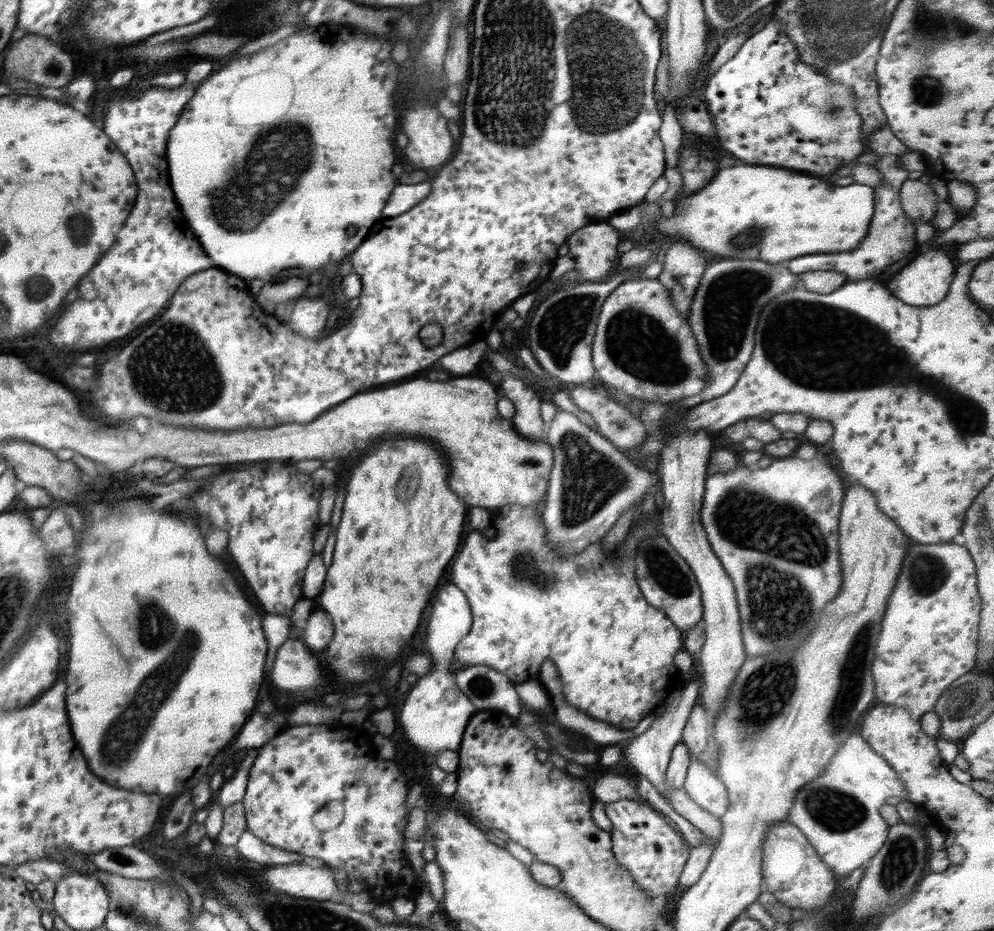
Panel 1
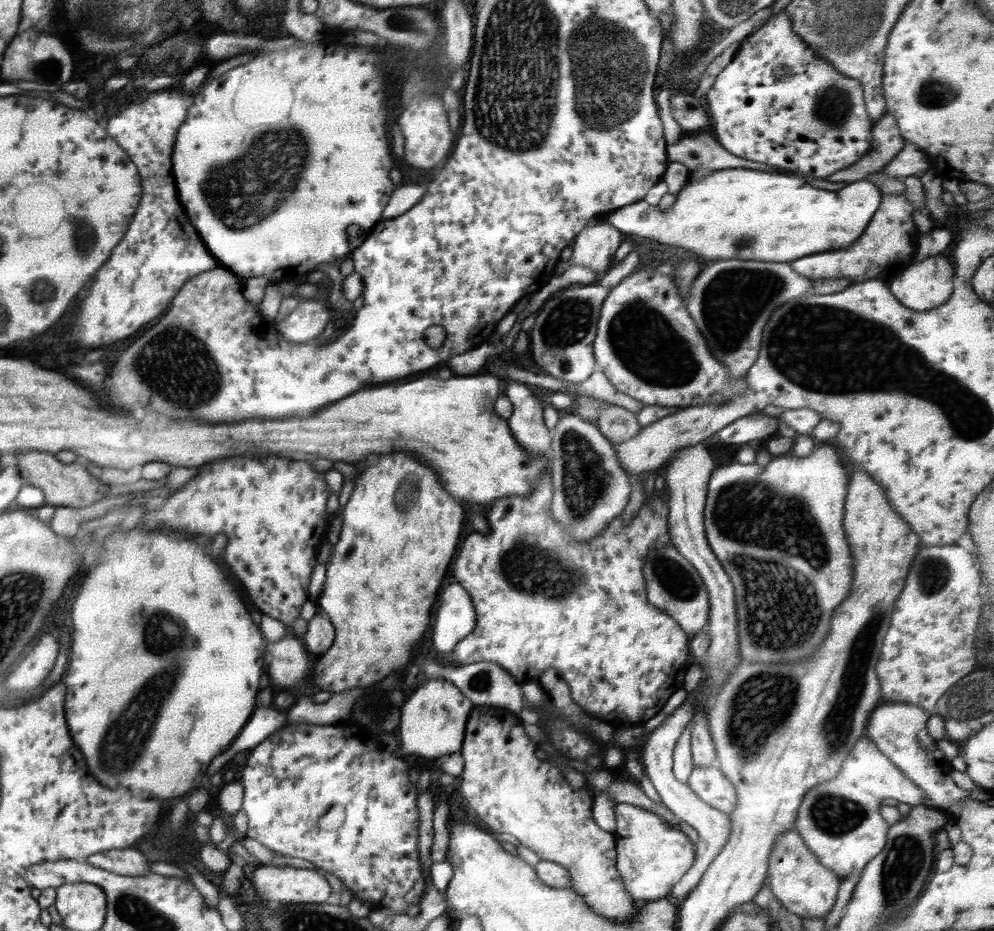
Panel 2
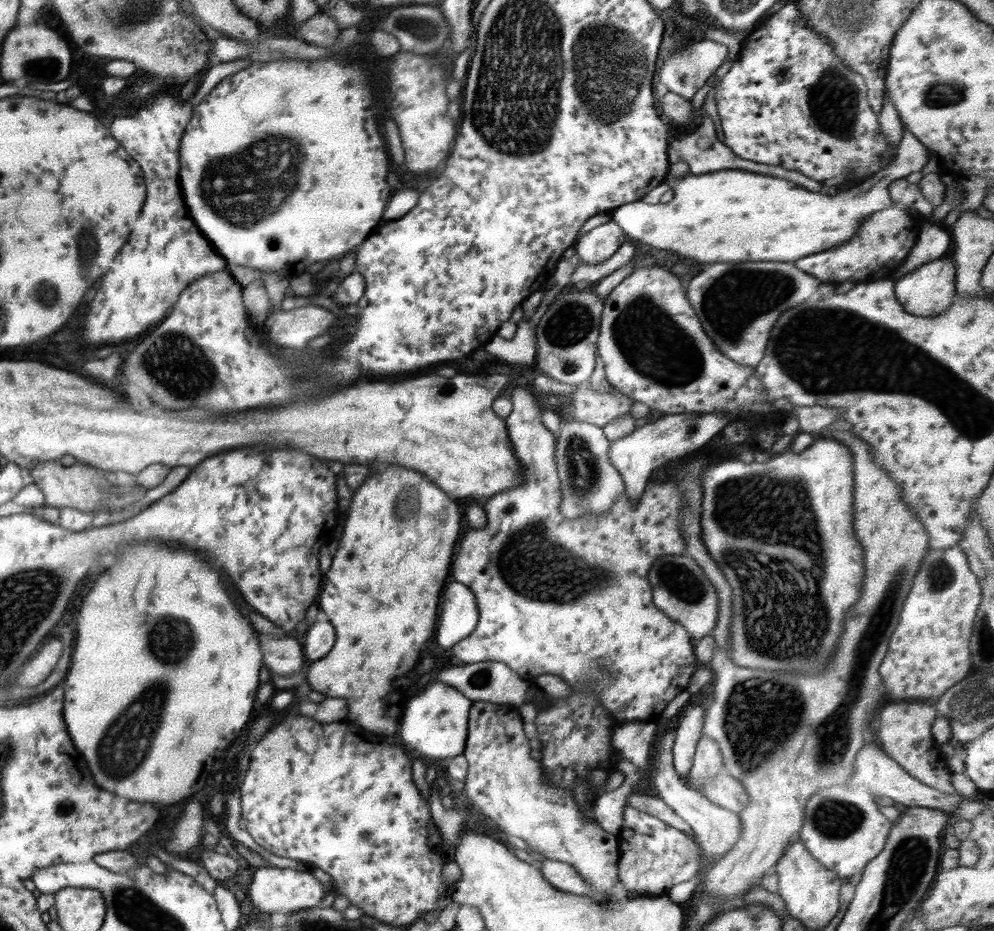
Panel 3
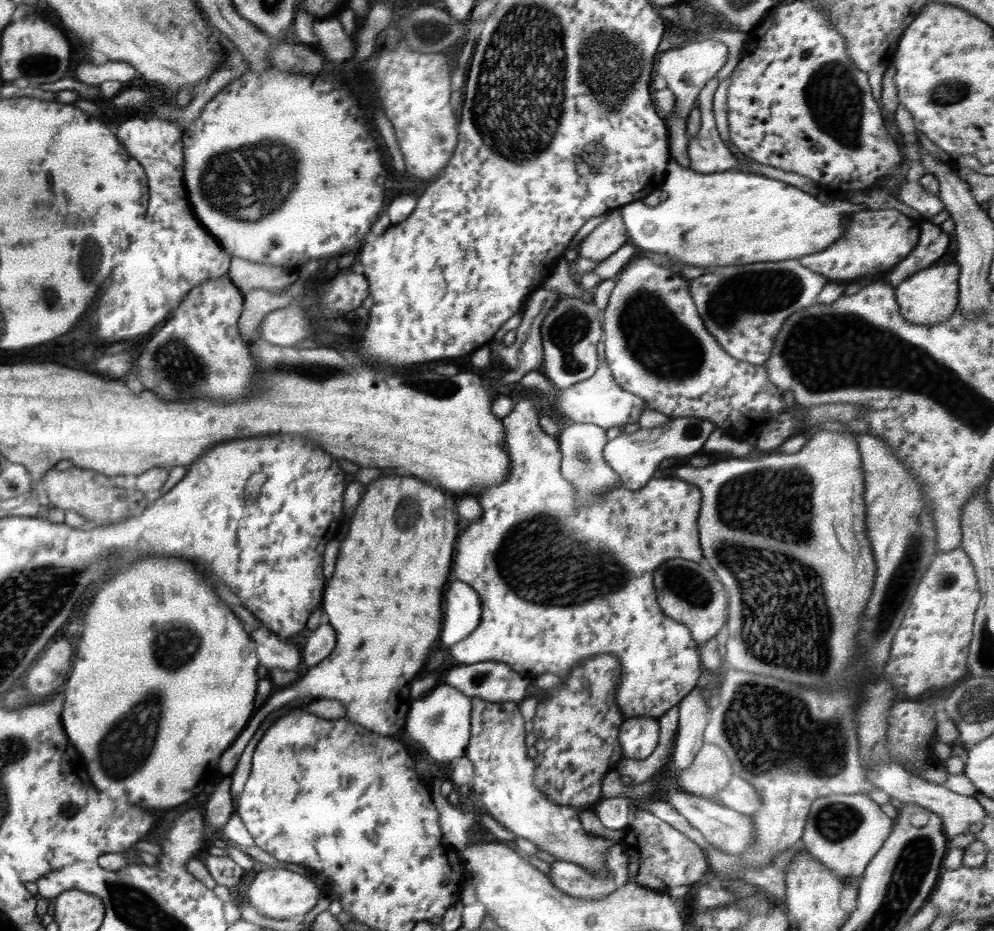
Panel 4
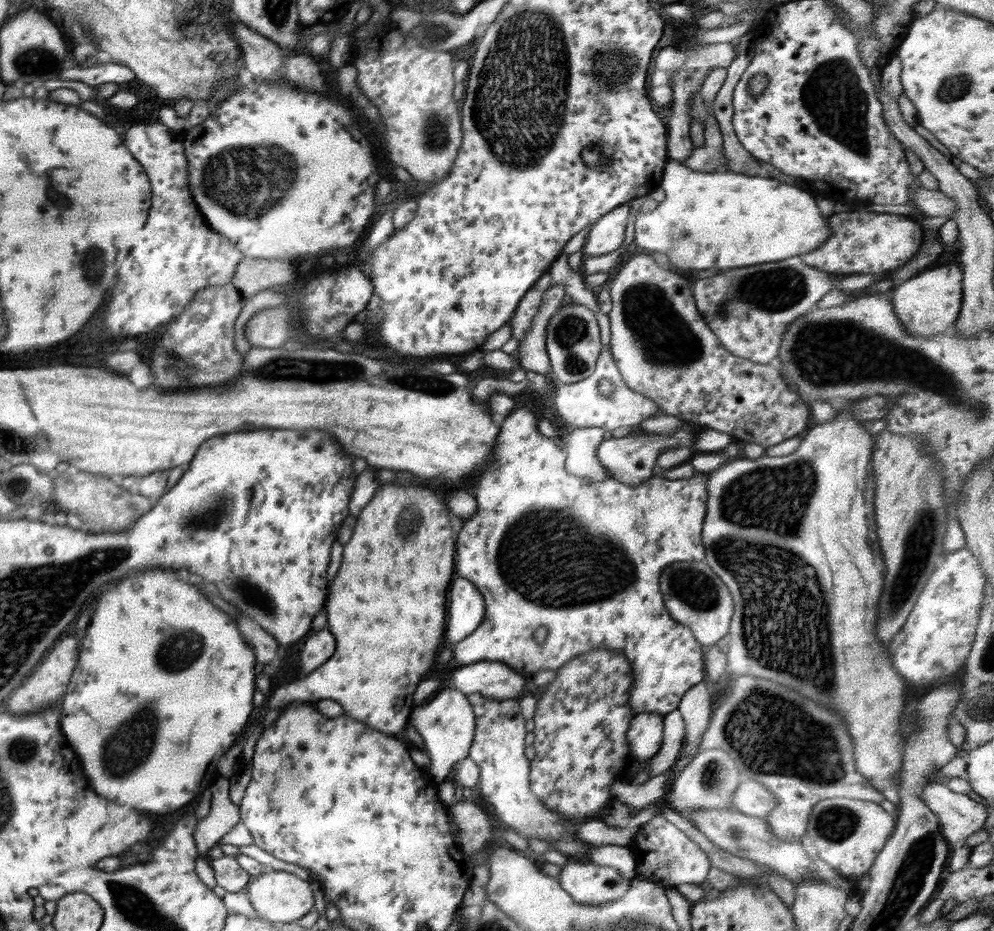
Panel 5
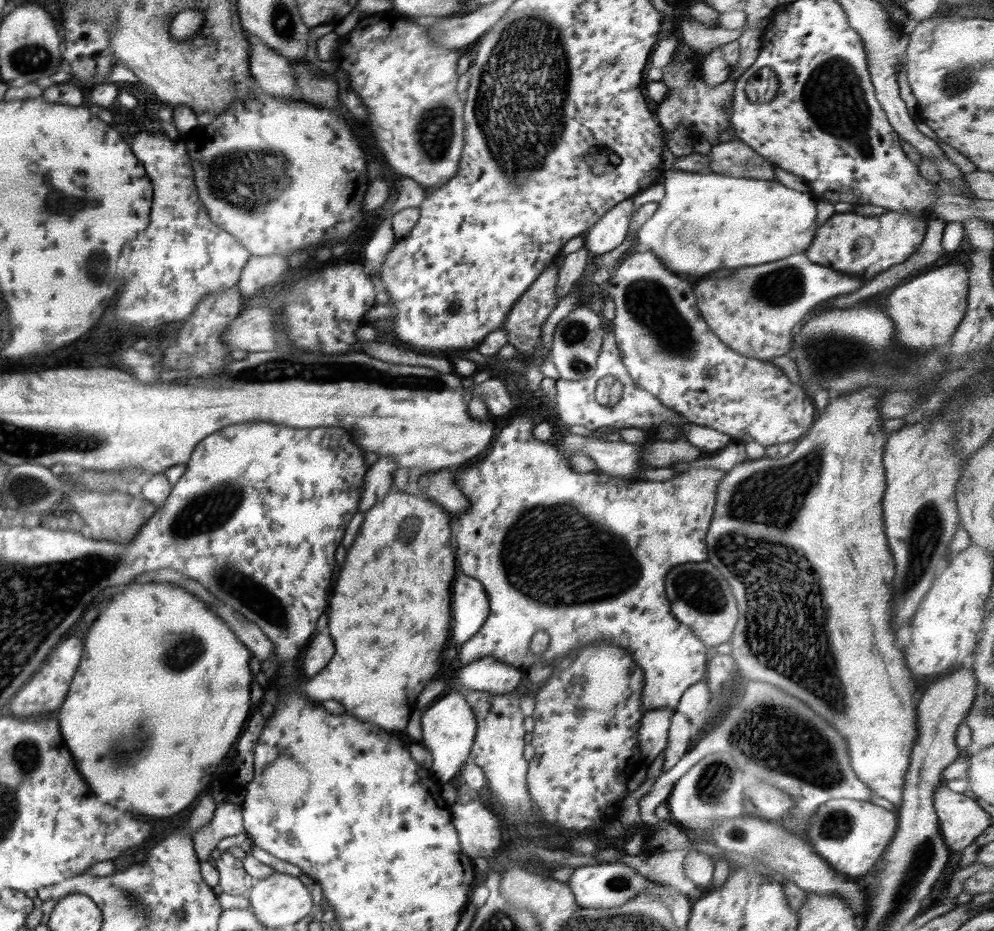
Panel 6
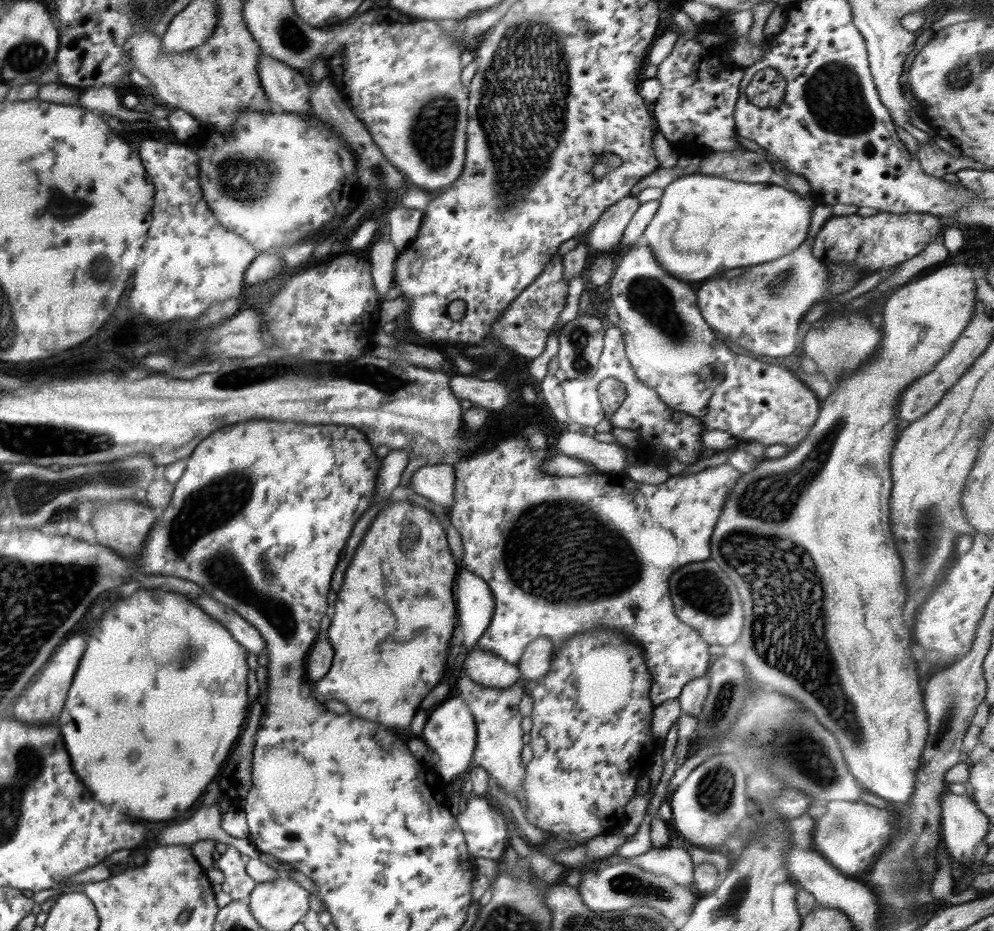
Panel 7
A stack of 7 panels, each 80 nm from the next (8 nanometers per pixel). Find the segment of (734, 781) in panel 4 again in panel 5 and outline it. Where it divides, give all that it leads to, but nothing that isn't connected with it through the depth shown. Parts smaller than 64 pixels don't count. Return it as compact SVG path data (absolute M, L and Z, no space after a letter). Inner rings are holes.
M746 780L732 793L732 808L748 816L766 818L776 807L774 796L756 780Z

